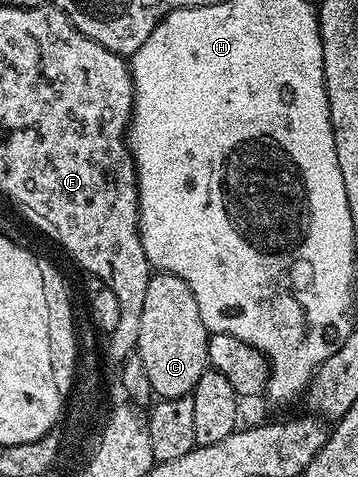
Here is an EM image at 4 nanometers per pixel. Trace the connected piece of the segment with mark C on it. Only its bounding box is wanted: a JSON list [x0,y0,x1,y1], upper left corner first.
[137,273,209,400]

